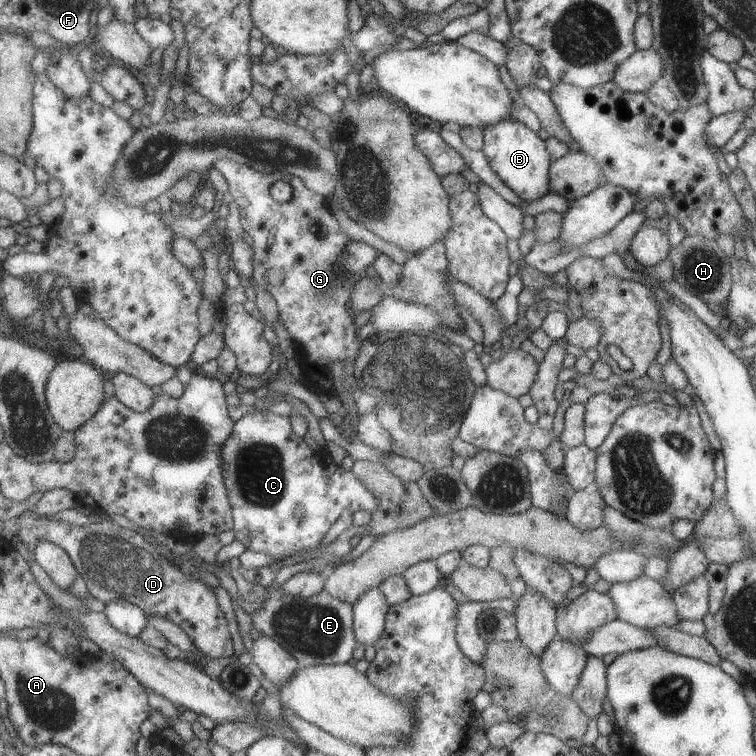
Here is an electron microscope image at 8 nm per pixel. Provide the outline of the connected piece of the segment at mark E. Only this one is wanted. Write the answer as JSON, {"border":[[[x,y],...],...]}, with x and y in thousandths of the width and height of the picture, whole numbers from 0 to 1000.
{"border":[[[369,771],[353,778],[351,796],[333,810],[333,847],[351,840],[366,847],[401,882],[444,880],[462,876],[470,862],[474,844],[468,832],[468,800],[440,788],[435,782],[406,790],[385,788]]]}

